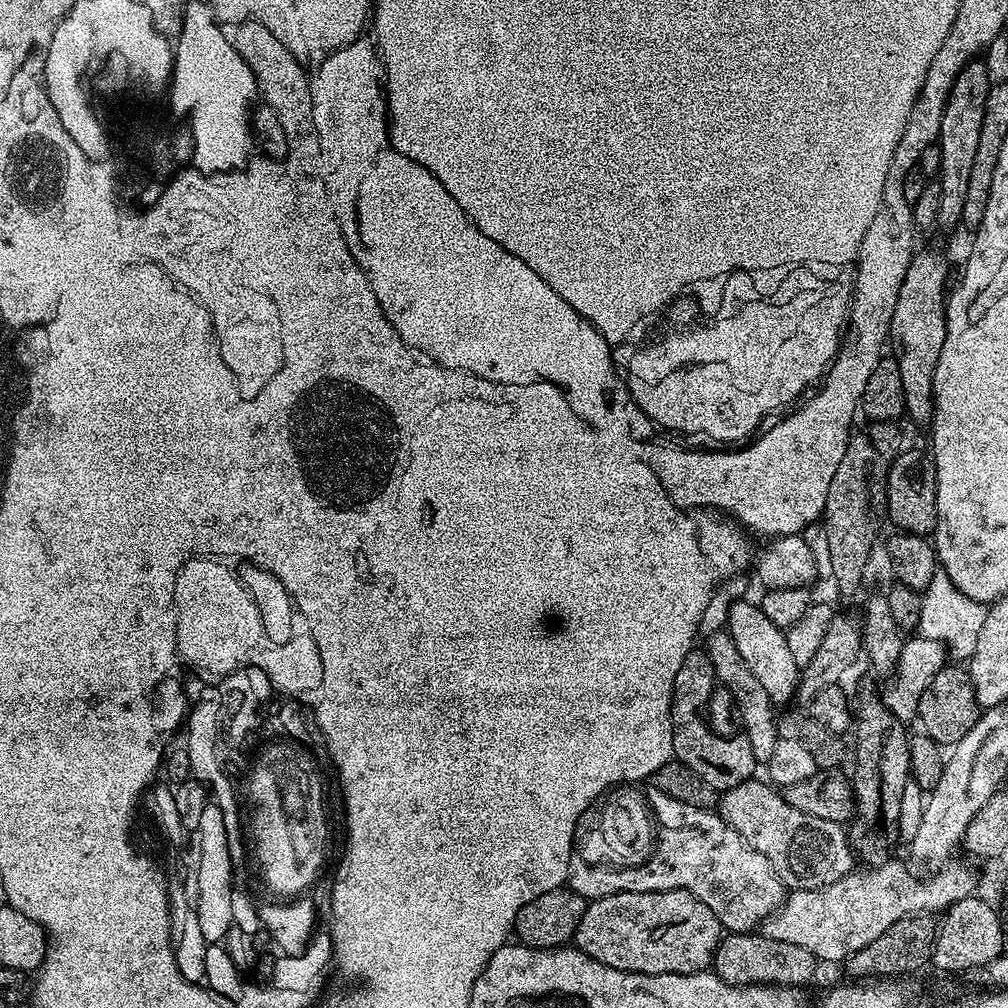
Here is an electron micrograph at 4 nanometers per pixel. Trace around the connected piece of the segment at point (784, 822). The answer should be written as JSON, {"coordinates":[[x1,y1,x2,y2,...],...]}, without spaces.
{"coordinates":[[753,778,729,788,718,800,720,815,750,847,766,857,781,877,792,872,801,889,830,886,853,871,854,853,843,823,796,810,771,783,761,780]]}

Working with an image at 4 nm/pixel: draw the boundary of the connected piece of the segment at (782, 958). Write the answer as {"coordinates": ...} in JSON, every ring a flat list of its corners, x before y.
{"coordinates":[[755,931,734,932,721,939,714,971,728,984,775,984,777,986,804,986,816,972,818,959,810,950,790,942,776,941]]}

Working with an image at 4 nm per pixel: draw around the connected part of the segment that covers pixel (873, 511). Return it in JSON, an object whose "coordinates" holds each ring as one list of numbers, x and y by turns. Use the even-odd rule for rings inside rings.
{"coordinates":[[873,421,868,427,849,437,845,454,830,480,824,503,824,540,830,572,839,596,852,599,860,590,864,568,877,538,878,516,887,507,885,488,890,466,896,461,903,445,898,427,891,421],[862,522,866,526,862,526],[862,528,866,534,862,534]]}

